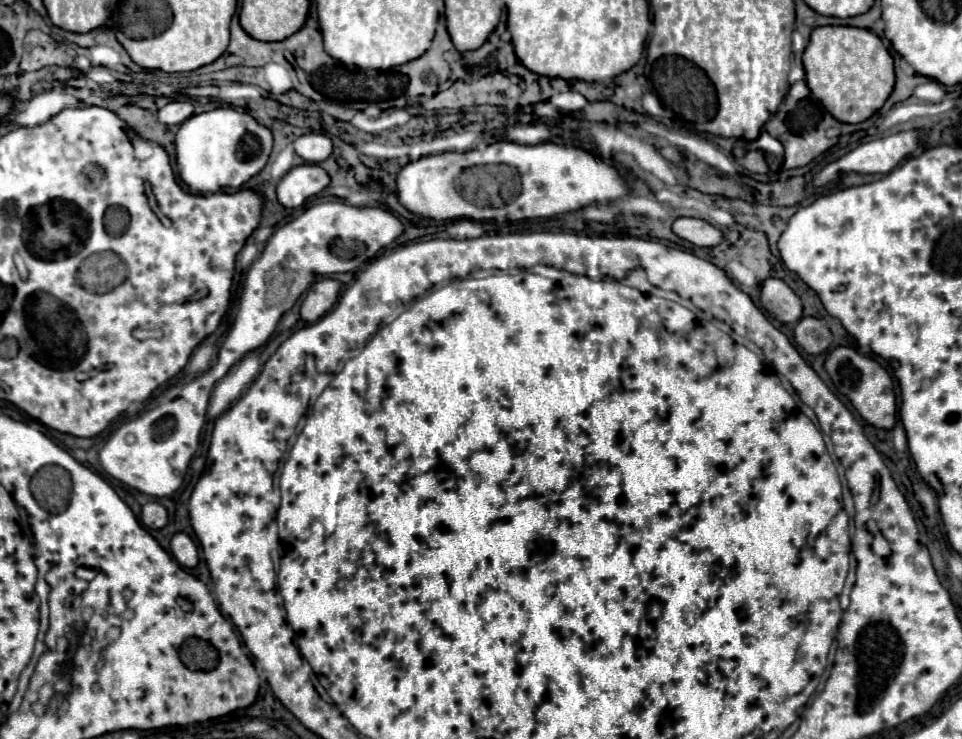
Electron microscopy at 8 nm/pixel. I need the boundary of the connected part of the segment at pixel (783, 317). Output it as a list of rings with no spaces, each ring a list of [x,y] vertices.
[[[766,279],[762,283],[762,307],[780,323],[794,323],[802,317],[800,297],[782,281]]]

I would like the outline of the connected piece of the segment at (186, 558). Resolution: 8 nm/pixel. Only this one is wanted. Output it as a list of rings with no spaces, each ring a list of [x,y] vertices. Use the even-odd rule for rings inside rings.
[[[176,533],[170,541],[170,549],[182,567],[196,567],[198,565],[198,547],[186,533]]]

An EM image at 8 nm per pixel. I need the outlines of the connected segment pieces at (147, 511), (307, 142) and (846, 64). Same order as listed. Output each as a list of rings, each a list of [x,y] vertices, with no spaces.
[[[150,501],[142,507],[142,515],[140,515],[142,523],[148,527],[148,529],[162,529],[168,521],[168,511],[156,503],[156,501]]]
[[[306,133],[294,141],[296,153],[308,163],[320,163],[332,153],[332,139],[322,133]]]
[[[816,27],[802,61],[812,95],[842,123],[870,119],[894,89],[894,59],[870,29]]]

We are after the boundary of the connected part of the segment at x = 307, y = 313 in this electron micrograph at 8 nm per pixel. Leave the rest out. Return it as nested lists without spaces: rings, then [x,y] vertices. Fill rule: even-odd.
[[[328,277],[328,279],[316,281],[302,301],[300,317],[308,323],[316,323],[322,315],[326,315],[334,307],[334,303],[338,301],[340,289],[342,285],[336,279]]]

